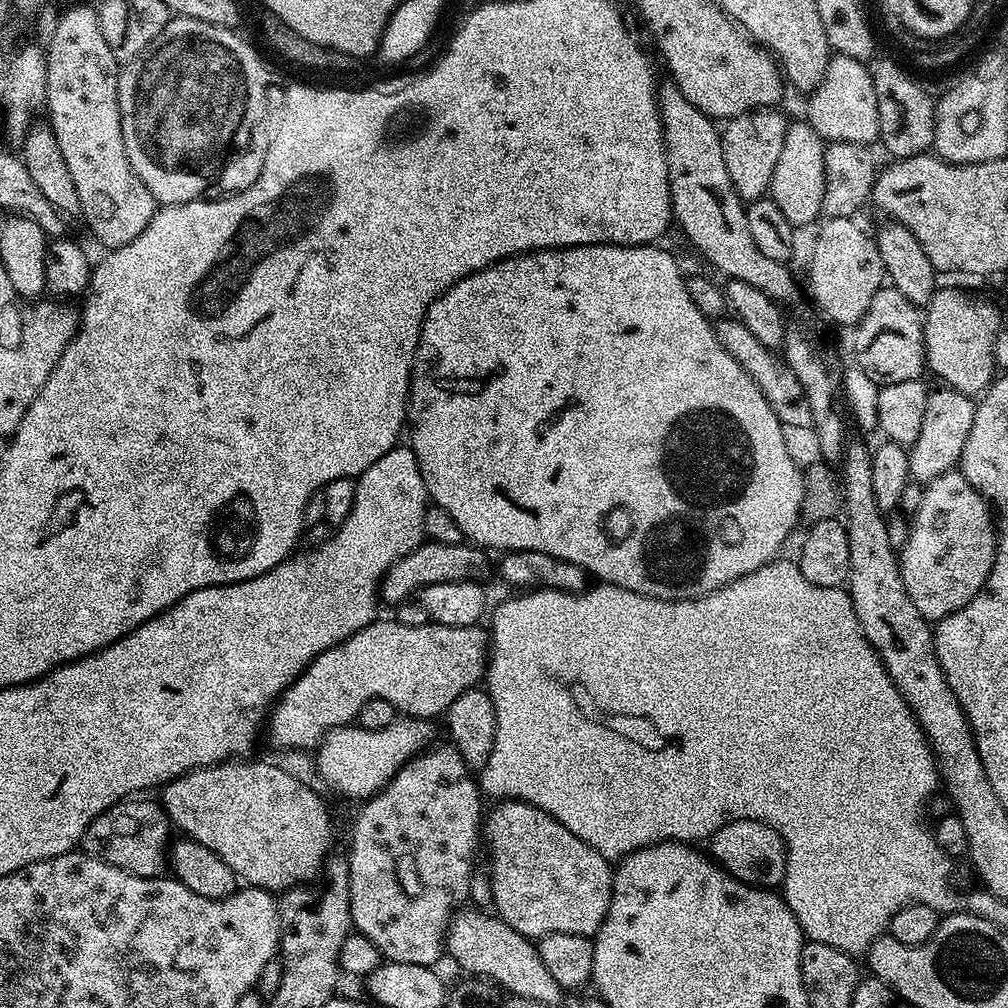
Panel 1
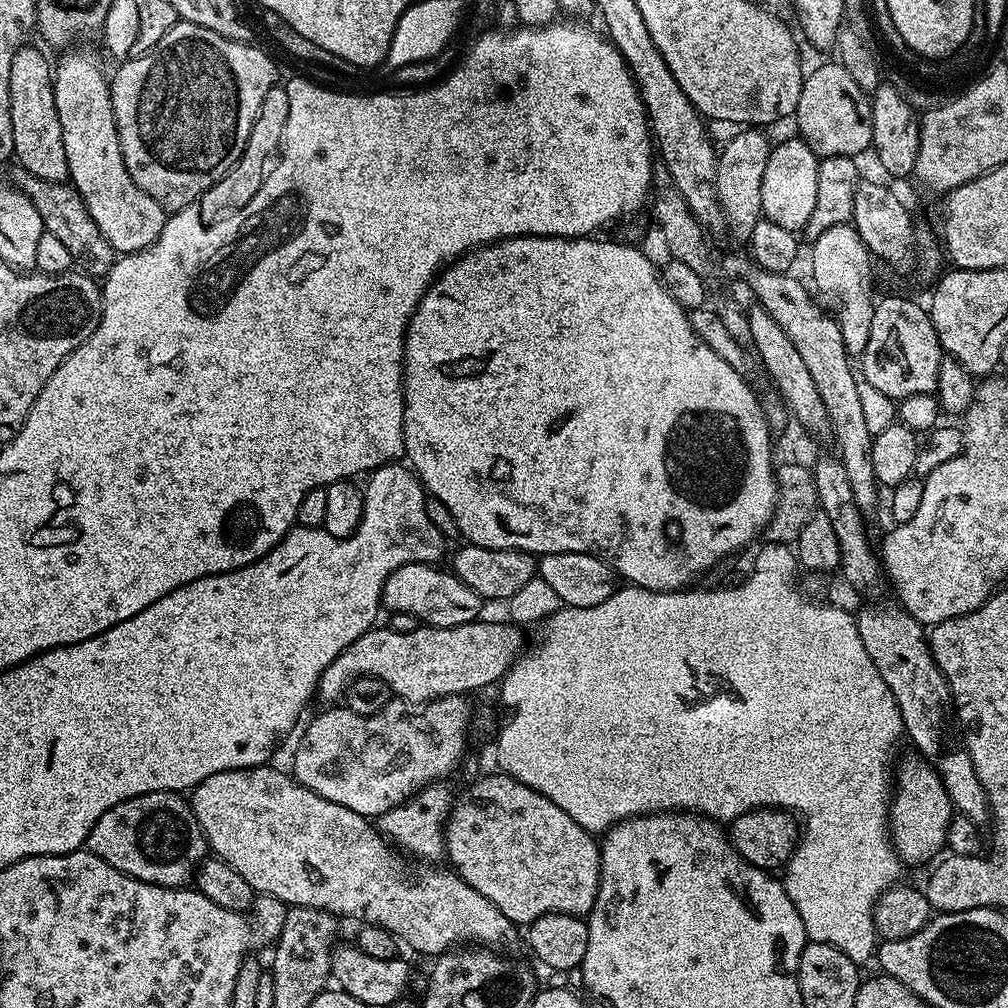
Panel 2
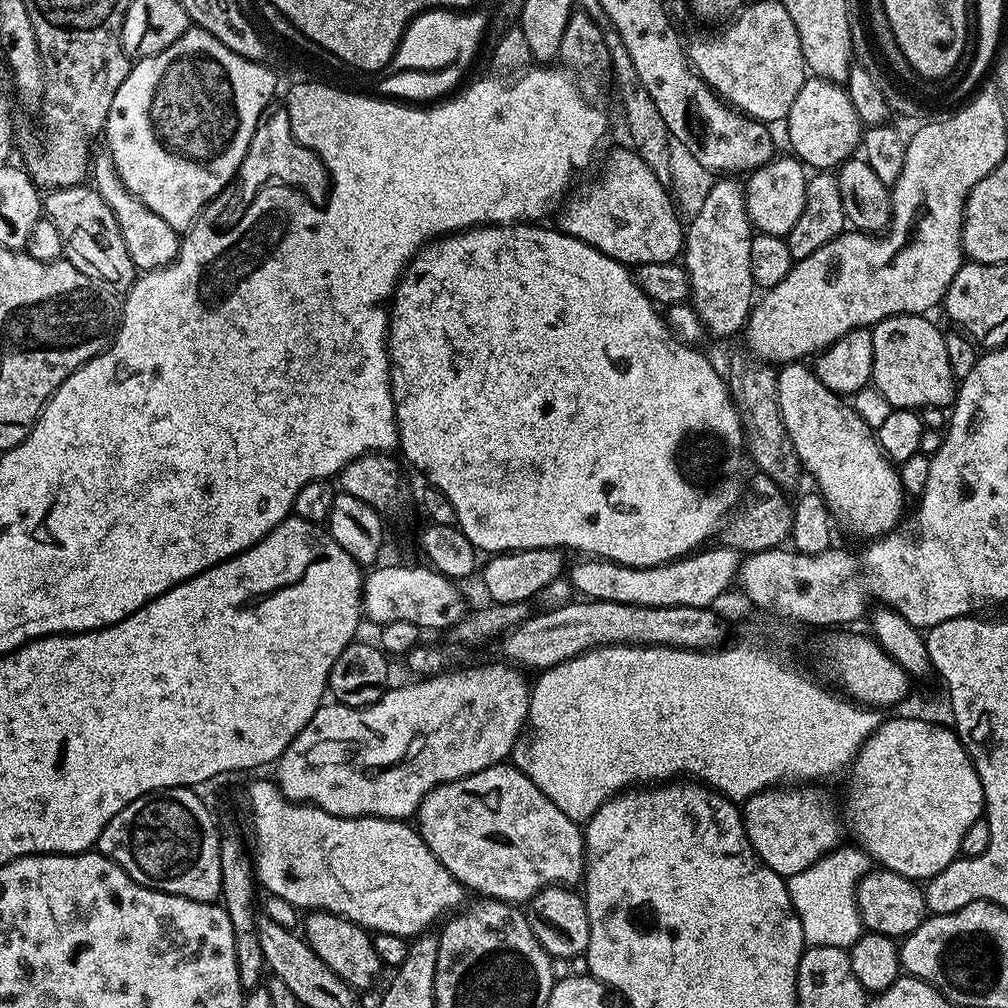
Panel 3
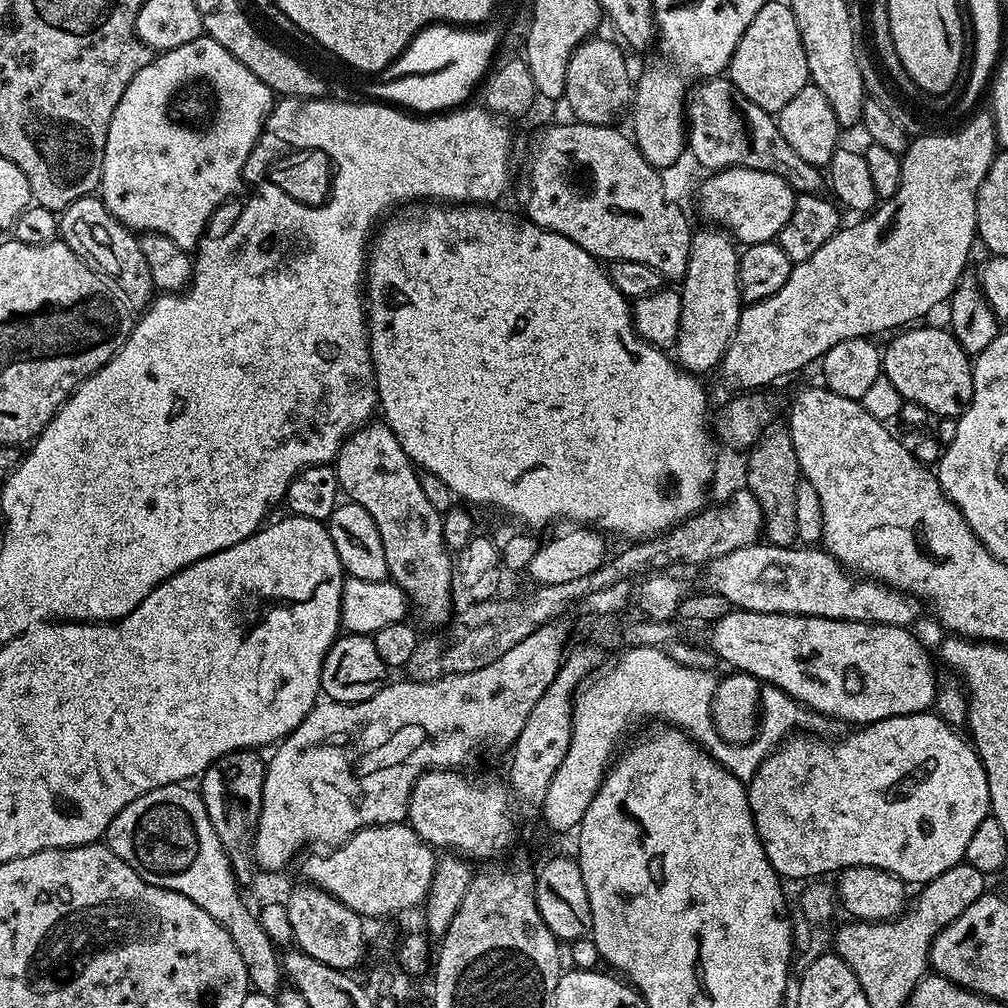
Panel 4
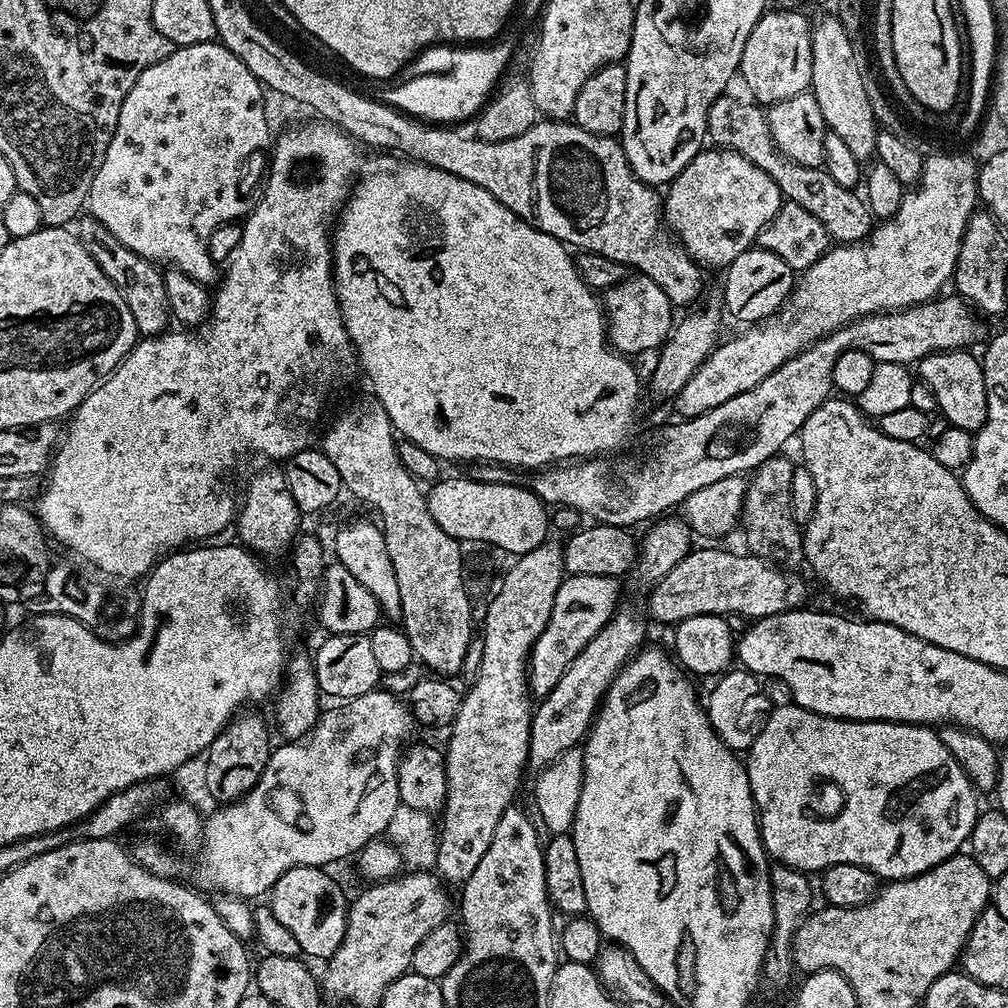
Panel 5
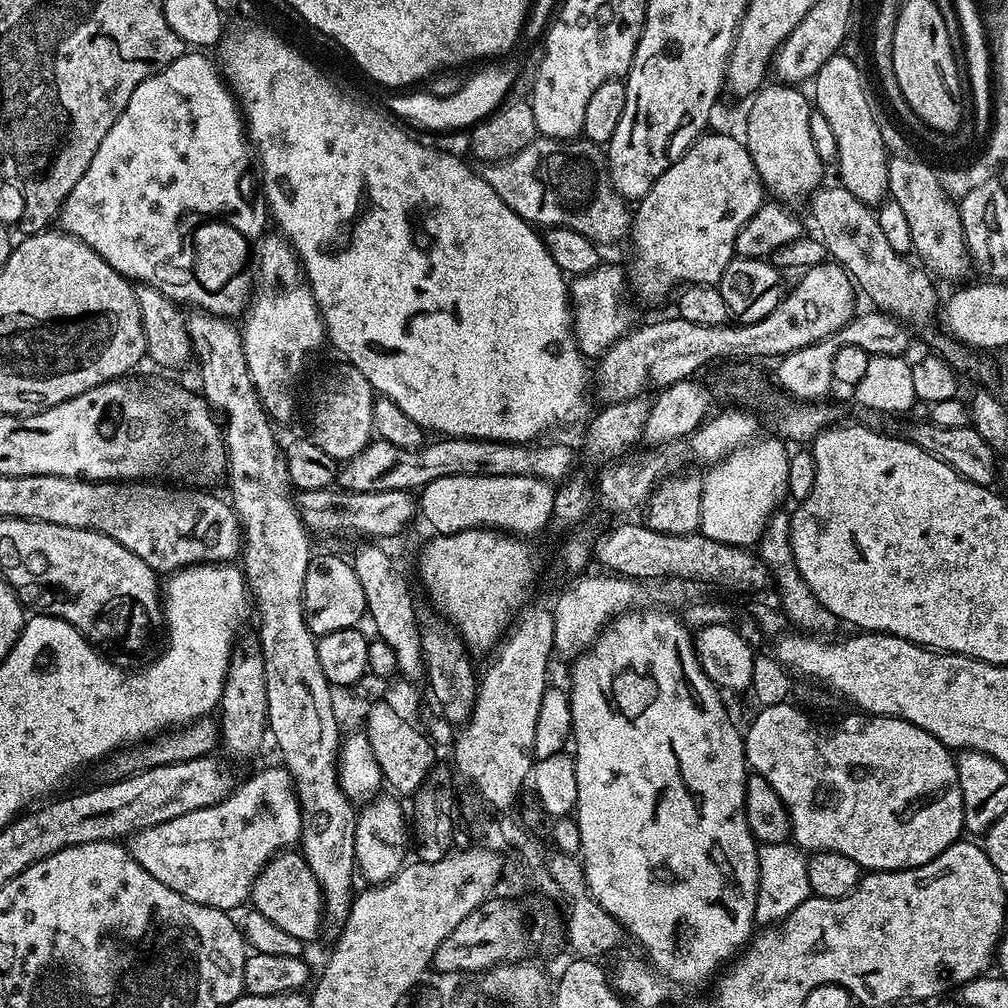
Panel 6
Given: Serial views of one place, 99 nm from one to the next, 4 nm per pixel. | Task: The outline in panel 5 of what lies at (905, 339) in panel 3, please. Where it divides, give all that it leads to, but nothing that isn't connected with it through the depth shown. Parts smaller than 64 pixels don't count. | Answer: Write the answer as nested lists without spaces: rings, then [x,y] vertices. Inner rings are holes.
[[[971,351],[933,352],[919,361],[919,383],[929,388],[939,415],[953,428],[974,434],[986,422],[986,382],[984,366],[979,359],[971,356]]]

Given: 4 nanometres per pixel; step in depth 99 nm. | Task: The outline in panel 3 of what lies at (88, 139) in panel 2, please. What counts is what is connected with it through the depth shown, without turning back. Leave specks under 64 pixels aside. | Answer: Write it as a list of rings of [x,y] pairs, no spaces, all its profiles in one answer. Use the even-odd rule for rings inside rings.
[[[101,154],[91,157],[90,184],[98,194],[102,194],[106,206],[110,206],[110,210],[114,212],[114,218],[118,220],[118,230],[122,230],[122,239],[126,242],[126,250],[130,250],[130,258],[141,273],[165,268],[167,264],[176,260],[182,239],[181,233],[173,230],[163,218],[154,214],[154,210],[147,208],[141,200],[134,198],[134,194],[126,190],[111,156]]]

